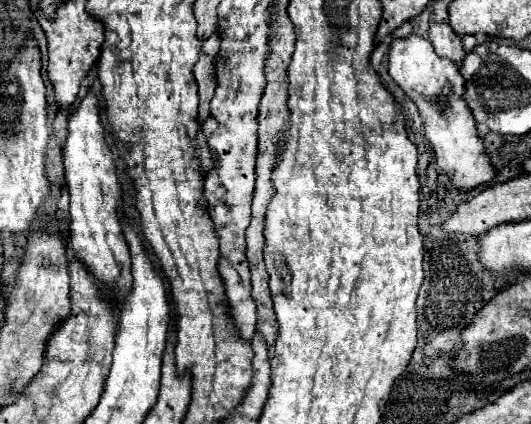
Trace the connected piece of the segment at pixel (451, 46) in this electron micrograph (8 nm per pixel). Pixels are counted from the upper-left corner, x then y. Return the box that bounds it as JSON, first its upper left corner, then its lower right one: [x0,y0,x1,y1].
[428,24,466,64]

